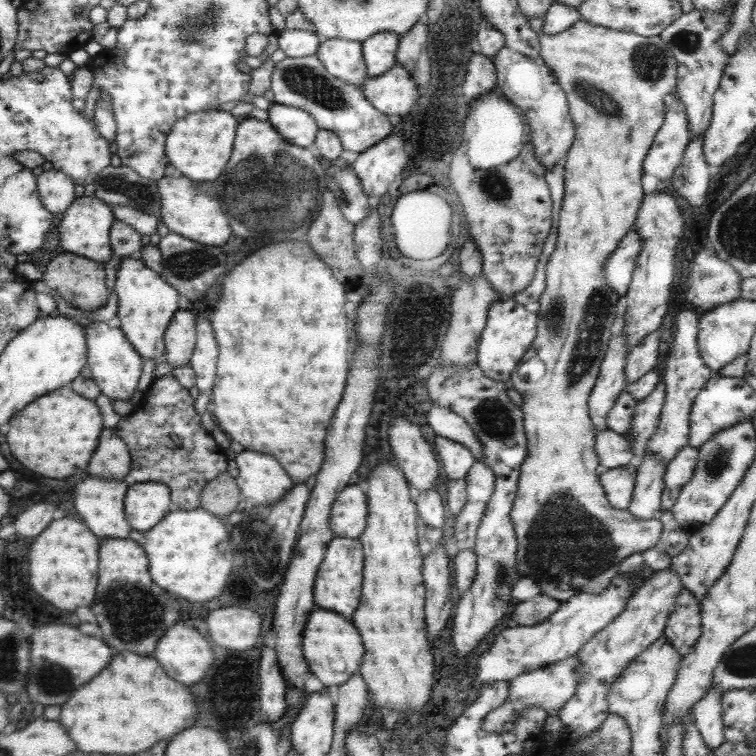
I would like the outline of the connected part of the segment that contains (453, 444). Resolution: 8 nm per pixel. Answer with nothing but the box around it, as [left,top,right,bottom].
[433,435,476,479]

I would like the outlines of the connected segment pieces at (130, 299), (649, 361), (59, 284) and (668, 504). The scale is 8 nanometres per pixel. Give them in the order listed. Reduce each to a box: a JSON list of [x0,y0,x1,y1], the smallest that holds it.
[[114,255,181,362],[626,329,661,384],[42,252,109,313],[661,445,698,510]]

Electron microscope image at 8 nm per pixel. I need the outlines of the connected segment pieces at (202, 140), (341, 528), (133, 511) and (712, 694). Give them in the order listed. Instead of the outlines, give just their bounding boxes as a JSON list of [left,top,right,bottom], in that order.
[[165,107,240,182],[330,484,368,539],[124,482,173,532],[689,686,725,751]]

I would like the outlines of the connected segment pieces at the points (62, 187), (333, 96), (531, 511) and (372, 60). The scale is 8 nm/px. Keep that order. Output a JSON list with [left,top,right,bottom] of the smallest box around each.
[[37,170,76,214],[270,55,395,153],[510,18,677,604],[361,32,399,77]]

